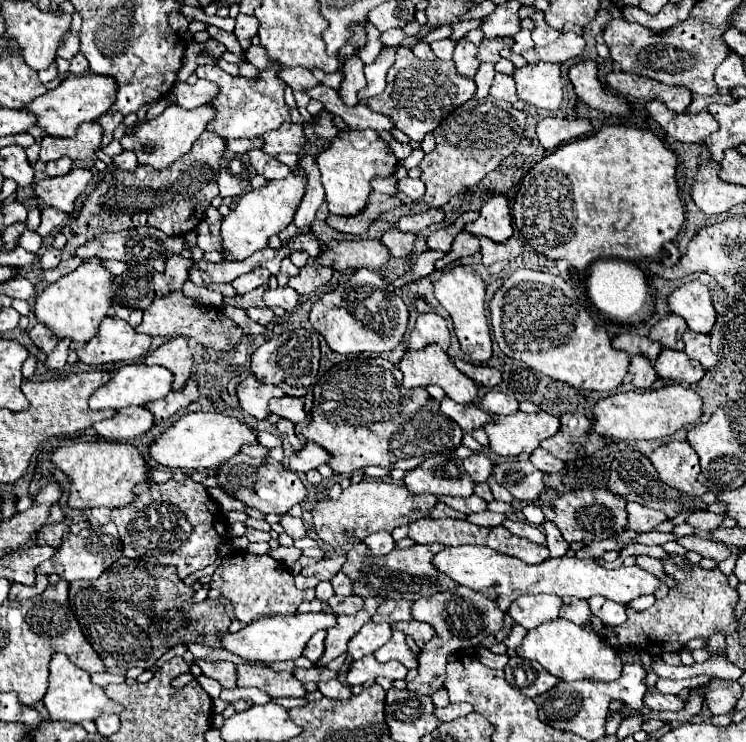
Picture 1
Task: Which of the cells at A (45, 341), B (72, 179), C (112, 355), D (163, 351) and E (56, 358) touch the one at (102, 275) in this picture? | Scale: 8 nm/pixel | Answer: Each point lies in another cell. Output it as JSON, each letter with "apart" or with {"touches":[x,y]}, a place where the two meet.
{"A":{"touches":[51,329]},"B":"apart","C":{"touches":[98,329]},"D":"apart","E":{"touches":[67,338]}}

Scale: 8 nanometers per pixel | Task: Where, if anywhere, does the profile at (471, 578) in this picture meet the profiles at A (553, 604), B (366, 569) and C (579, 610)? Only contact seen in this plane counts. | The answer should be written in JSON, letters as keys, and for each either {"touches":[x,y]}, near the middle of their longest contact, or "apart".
{"A":{"touches":[533,594]},"B":{"touches":[441,570]},"C":{"touches":[575,597]}}

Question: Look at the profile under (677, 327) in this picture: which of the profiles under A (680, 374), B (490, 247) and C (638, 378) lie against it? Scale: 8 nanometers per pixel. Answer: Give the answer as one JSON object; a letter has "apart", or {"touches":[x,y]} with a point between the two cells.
{"A":{"touches":[673,348]},"B":"apart","C":"apart"}

